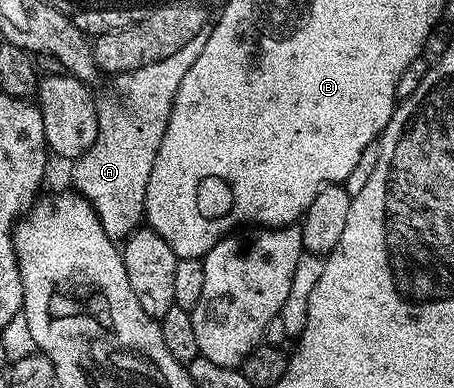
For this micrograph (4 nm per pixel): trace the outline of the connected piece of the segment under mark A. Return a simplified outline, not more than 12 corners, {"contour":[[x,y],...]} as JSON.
{"contour":[[205,49],[114,76],[97,141],[71,175],[101,229],[126,240],[173,101]]}

